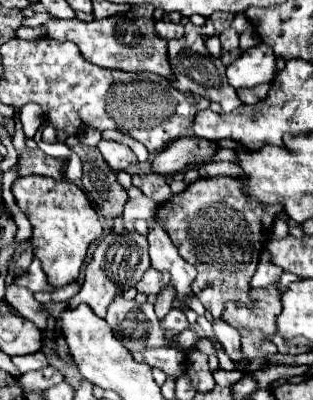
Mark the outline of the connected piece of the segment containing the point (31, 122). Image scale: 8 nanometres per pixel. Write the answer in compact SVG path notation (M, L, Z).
M25 104L19 112L19 120L23 122L23 130L25 130L25 136L27 138L33 138L35 132L39 130L39 126L43 124L45 116L43 116L43 110L35 104Z

